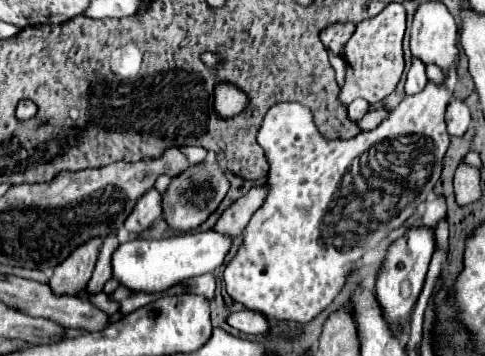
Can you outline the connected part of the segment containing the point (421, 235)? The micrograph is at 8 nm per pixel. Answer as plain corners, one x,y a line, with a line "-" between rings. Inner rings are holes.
417,226
417,228
407,230
401,238
397,238
387,248
385,260
377,274
375,292
377,292
377,300
381,302
381,308
385,310
385,318
389,324
401,326
411,316
411,310
423,288
433,252
435,252
435,232
429,226

